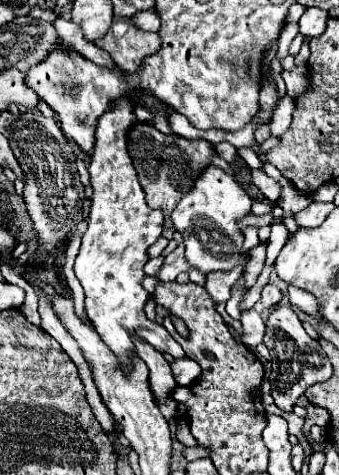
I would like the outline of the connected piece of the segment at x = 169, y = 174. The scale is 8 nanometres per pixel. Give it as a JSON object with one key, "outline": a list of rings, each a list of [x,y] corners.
{"outline":[[[136,122],[128,132],[128,152],[138,172],[140,184],[146,192],[146,204],[150,208],[160,208],[164,212],[162,236],[172,240],[172,234],[176,230],[170,222],[170,214],[174,206],[182,200],[182,196],[194,188],[196,178],[210,166],[212,156],[216,154],[214,144],[208,140],[188,140],[176,134],[162,134],[150,122]]]}

